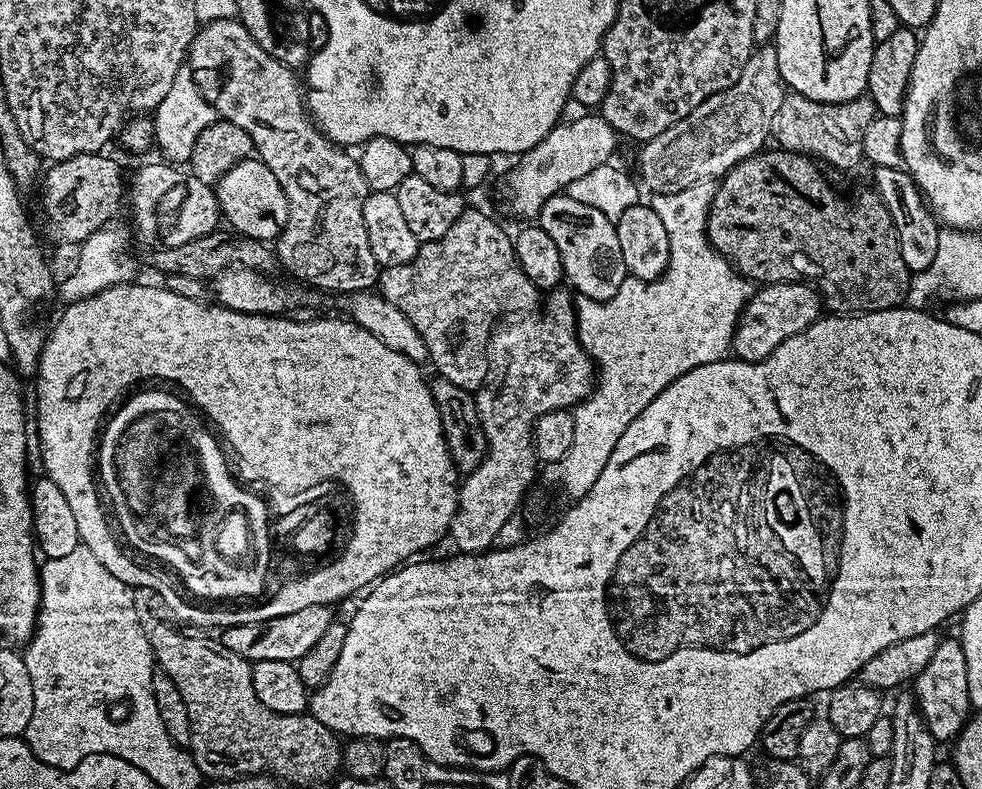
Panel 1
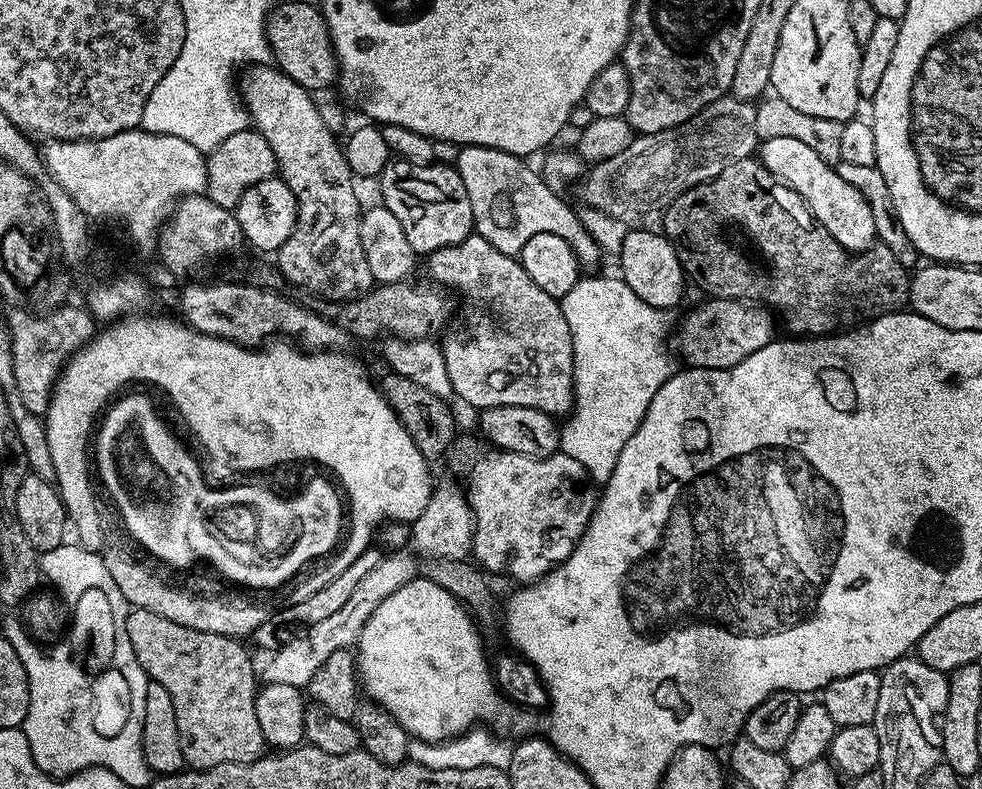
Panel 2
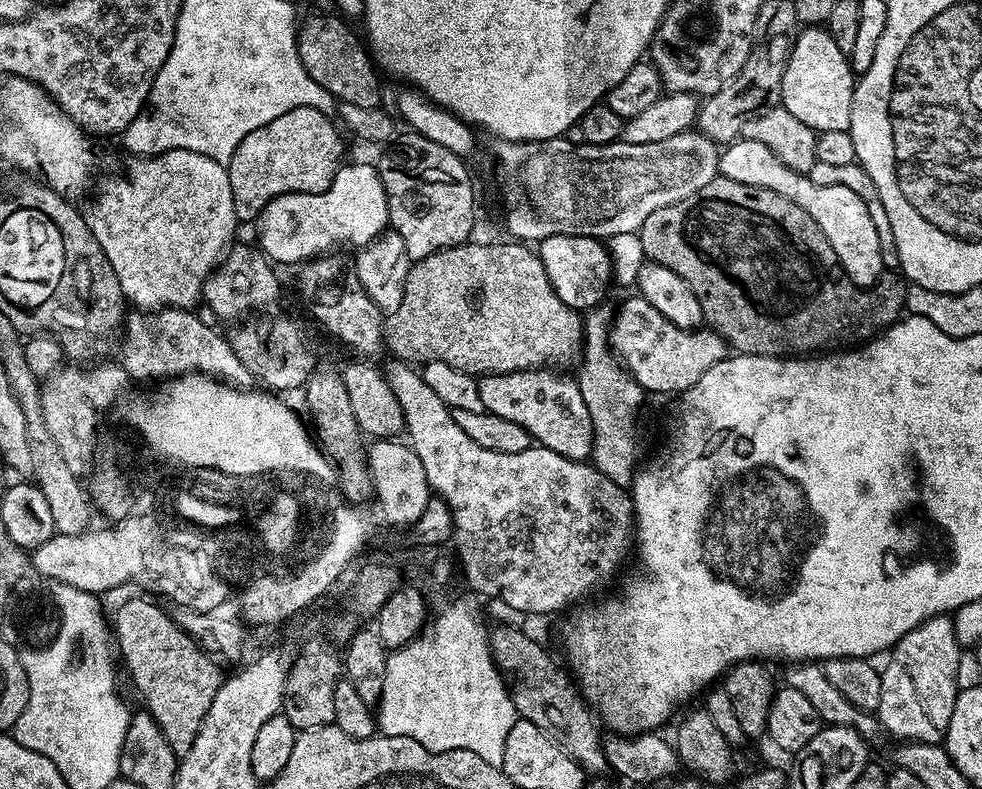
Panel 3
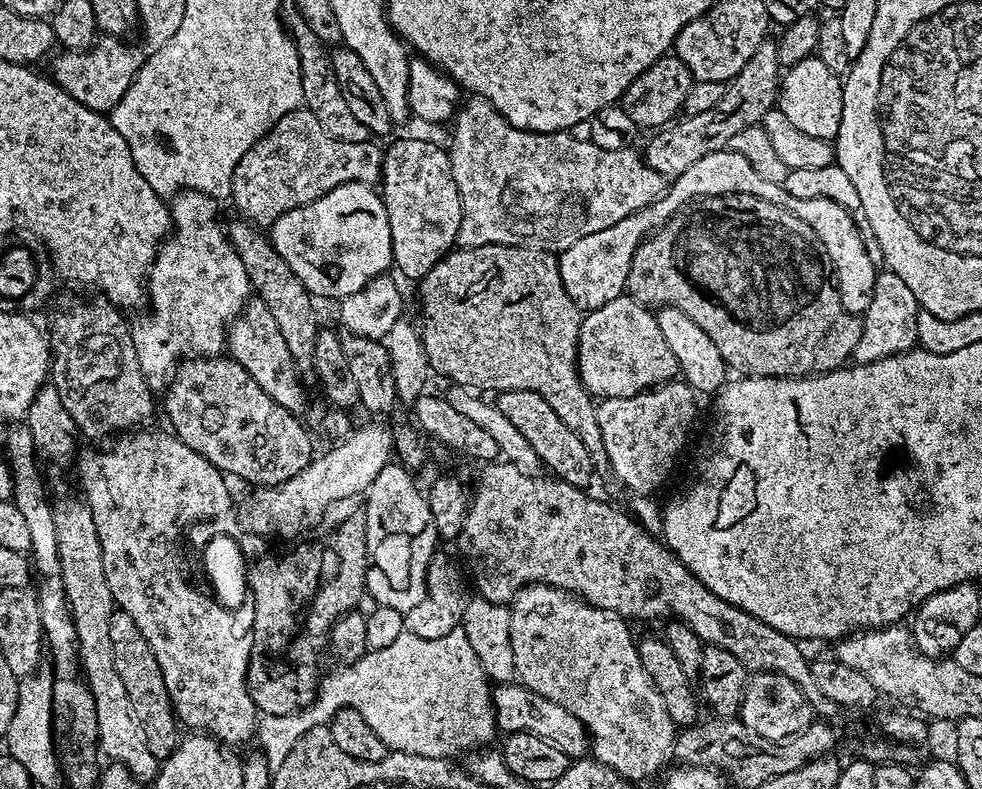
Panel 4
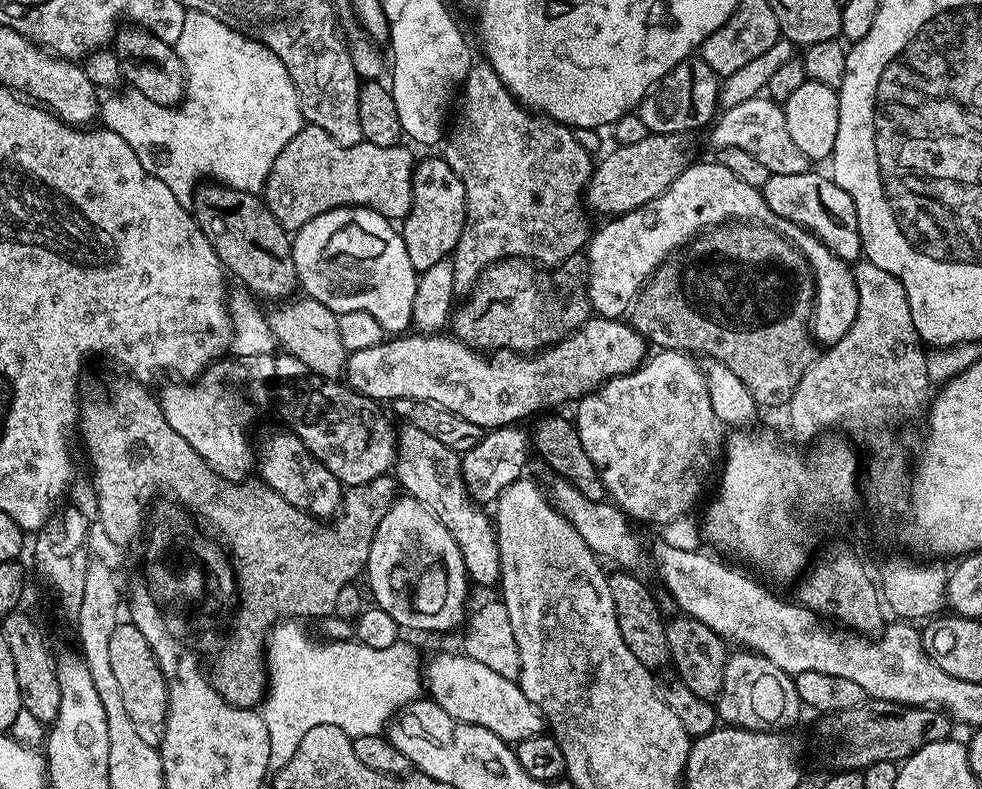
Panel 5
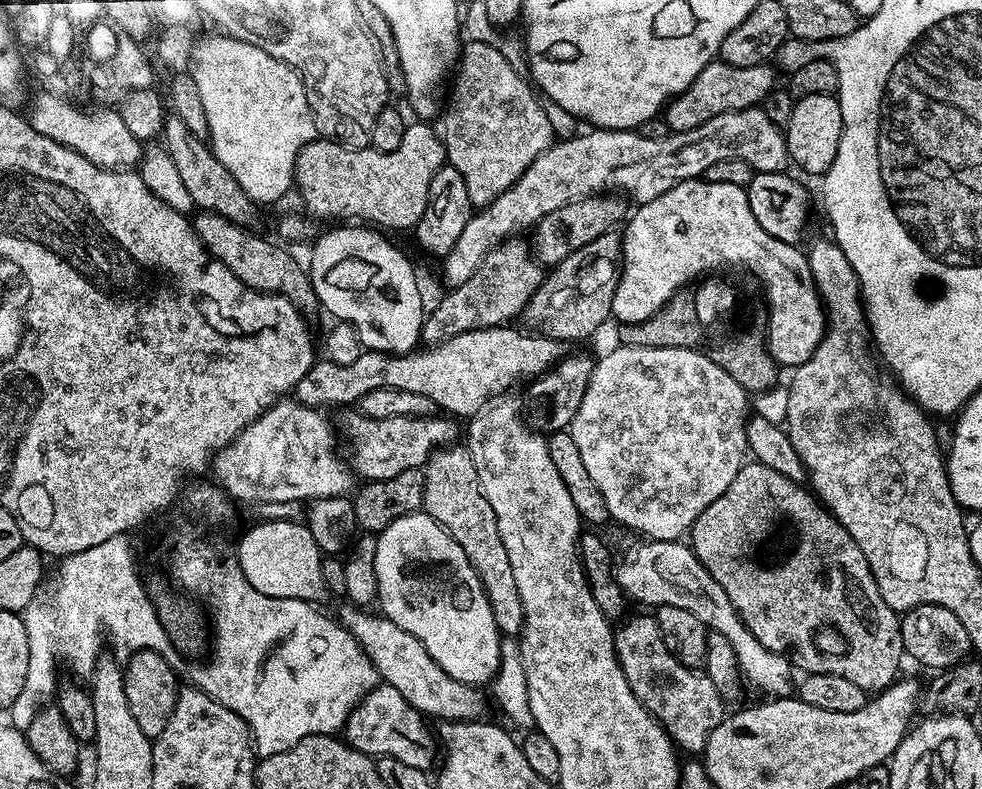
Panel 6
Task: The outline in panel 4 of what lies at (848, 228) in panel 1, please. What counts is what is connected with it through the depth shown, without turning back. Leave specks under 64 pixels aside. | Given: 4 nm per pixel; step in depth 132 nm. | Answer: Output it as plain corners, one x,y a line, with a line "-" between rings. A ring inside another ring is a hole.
735,192
729,196
703,196
701,200
693,200
690,204
685,204
679,212
667,220
660,228
655,229
652,235
645,238
638,246
634,258
630,262
630,270
628,271
628,287
626,289
627,295
632,299
638,301
640,304
647,306
652,310
659,310
665,308
677,308
682,310
682,314
686,314
686,318
694,318
694,322
698,322
698,326
704,333
710,337
710,342
714,342
714,346
718,346
718,354
722,354
725,365
729,369
732,368
733,373
743,374
745,376
811,376
813,374
823,374
825,372
831,372
833,368
838,368
849,363
850,357
855,353
856,346
858,344
858,338
861,337
862,326
864,325
863,319
855,312
847,312
840,302
840,293
837,285
830,279
829,269
826,267
825,257
822,255
822,245
819,240
816,239
814,230
810,230
810,226
806,222
802,222
802,218
798,218
790,210
786,210
784,205
775,204
769,200
763,200
757,196
751,196
745,192

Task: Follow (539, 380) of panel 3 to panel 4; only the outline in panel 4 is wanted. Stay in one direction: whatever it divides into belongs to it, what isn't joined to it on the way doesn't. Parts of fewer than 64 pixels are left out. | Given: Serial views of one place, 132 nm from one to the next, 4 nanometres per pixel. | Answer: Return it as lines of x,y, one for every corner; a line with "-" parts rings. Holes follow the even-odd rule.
510,390
499,393
494,403
498,410
502,410
505,418
526,437
526,442
534,446
534,454
538,454
541,465
553,477
564,480
575,488
589,487
588,483
594,480
590,454
582,446
582,439
574,434
574,430
570,430
570,426
566,426
566,422
562,422
562,418
558,418
558,414
554,414
550,402
546,402
542,394
534,394
530,390

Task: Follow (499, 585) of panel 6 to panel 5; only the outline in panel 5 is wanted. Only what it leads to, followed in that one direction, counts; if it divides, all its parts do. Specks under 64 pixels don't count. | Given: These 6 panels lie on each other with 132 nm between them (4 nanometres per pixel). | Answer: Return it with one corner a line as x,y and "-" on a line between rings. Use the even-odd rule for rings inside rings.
404,424
396,433
396,462
394,475
397,485
407,495
415,498
446,530
450,530
450,538
458,542
458,550
462,554
462,562
468,571
468,579
473,585
481,584
484,588
495,589
500,582
500,555
496,541
495,527
490,523
483,507
468,495
462,466
461,453
450,450
450,446
438,442
431,434
418,430
418,426

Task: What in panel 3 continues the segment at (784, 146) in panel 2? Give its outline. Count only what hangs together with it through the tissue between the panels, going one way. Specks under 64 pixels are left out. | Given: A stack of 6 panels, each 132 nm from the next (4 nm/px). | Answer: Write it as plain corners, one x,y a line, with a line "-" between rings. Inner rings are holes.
743,138
731,141
721,151
718,172
719,175
730,178
734,182
742,182
746,186
762,186
766,190
774,190
778,194
782,194
782,198
790,198
790,202
794,202
794,206
802,206
802,210
806,210
806,214
810,214
810,218
814,218
814,222
818,226
818,230
822,230
826,242
830,242
832,256
835,259
840,259
840,264
844,267
843,275
853,284
857,284
860,288
871,288
880,279
885,271
885,266
882,262
882,246
878,246
878,230
874,230
874,221
870,218
870,210
866,210
866,202
862,202
862,198
858,198
858,194
854,194
854,190
850,190
850,186
841,184
818,186
814,182
810,182
810,178
805,173
790,170
790,166
786,166
786,162
782,162
778,158
778,154
774,154
774,150
770,150
770,146
762,146
762,142

